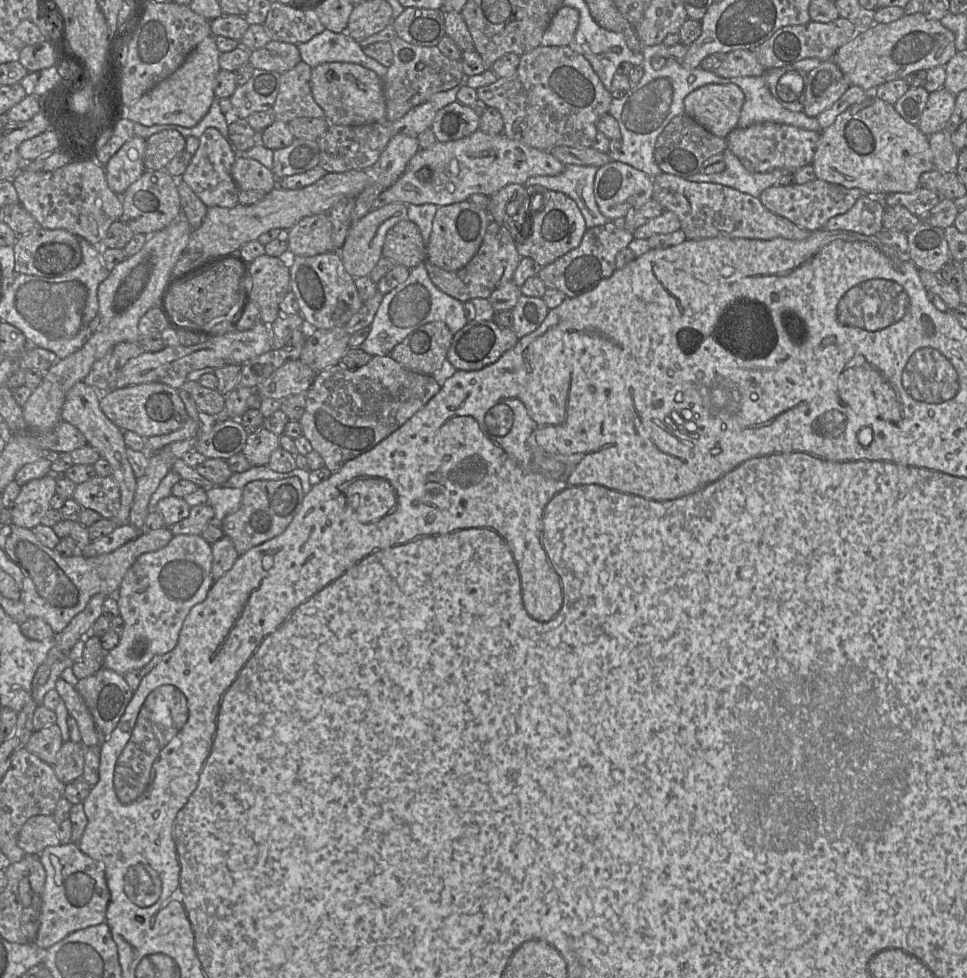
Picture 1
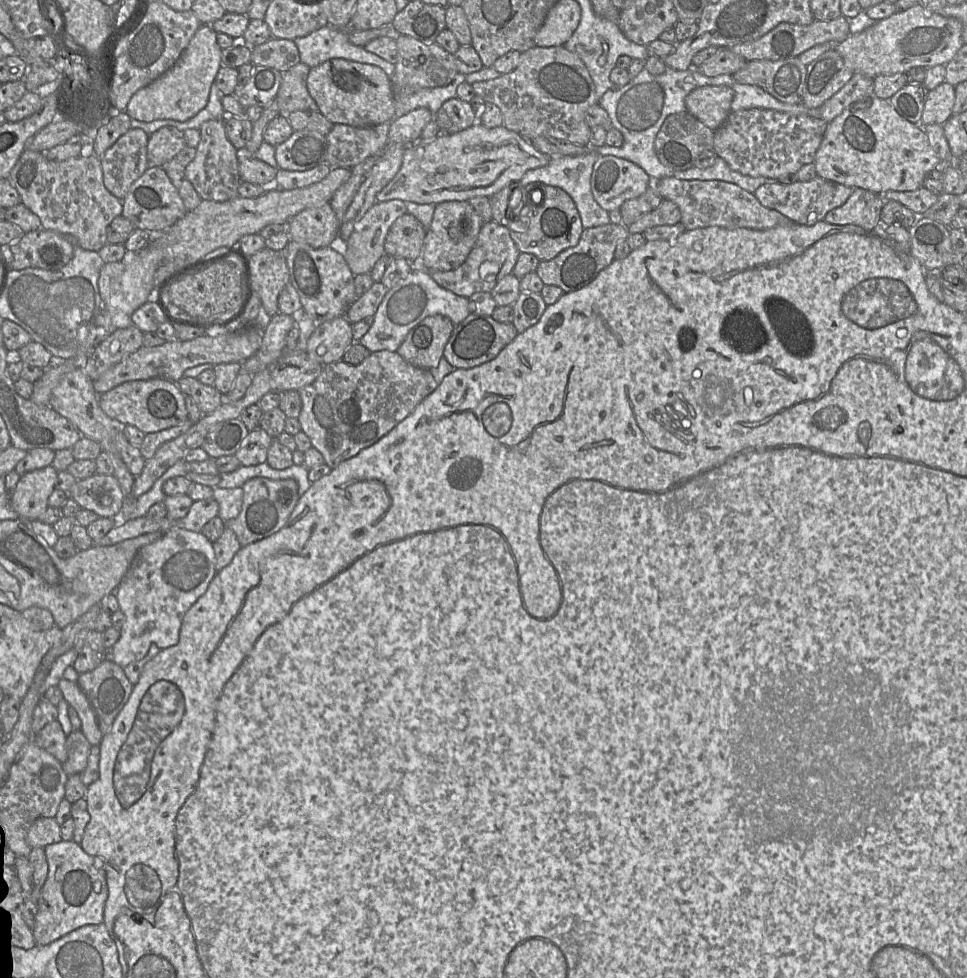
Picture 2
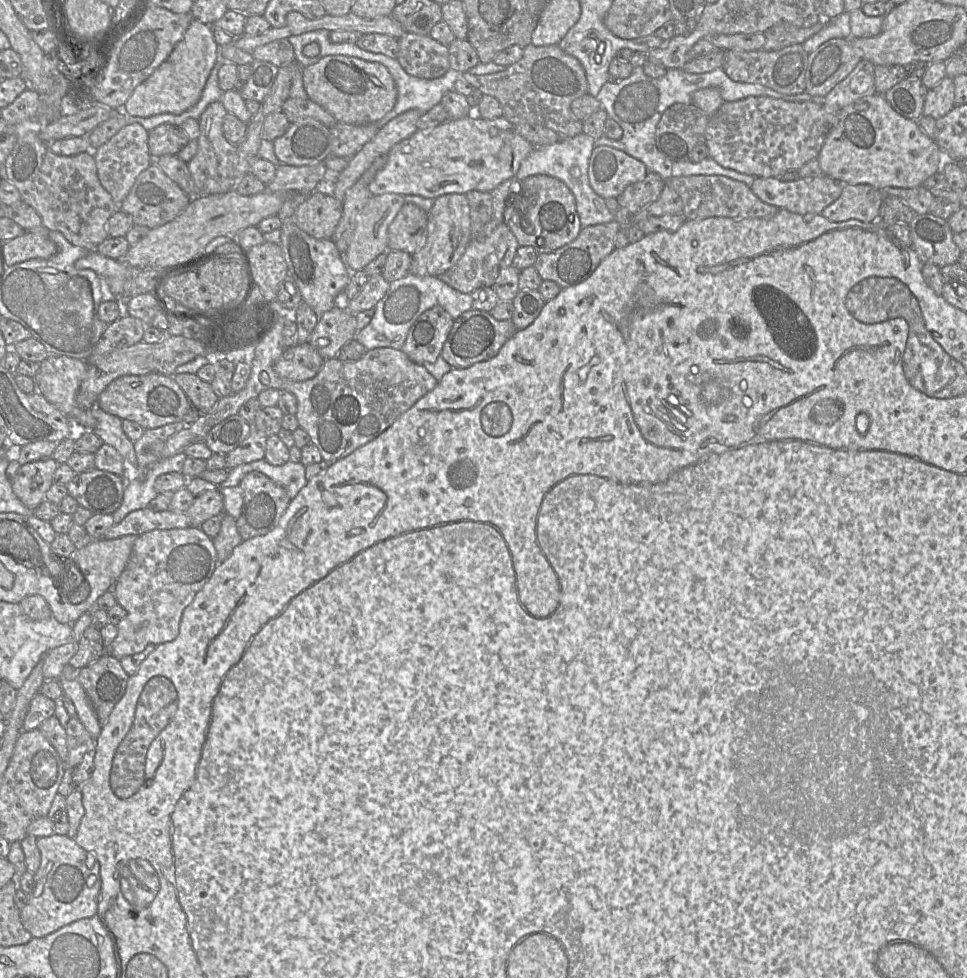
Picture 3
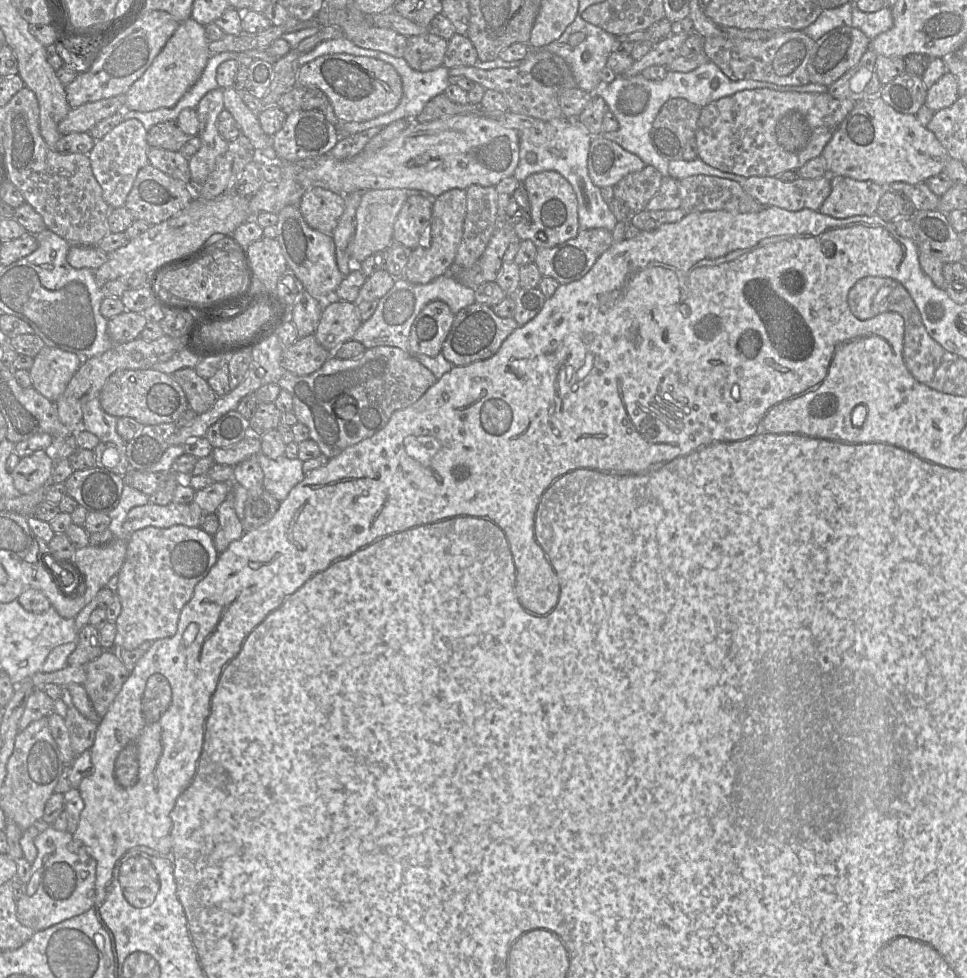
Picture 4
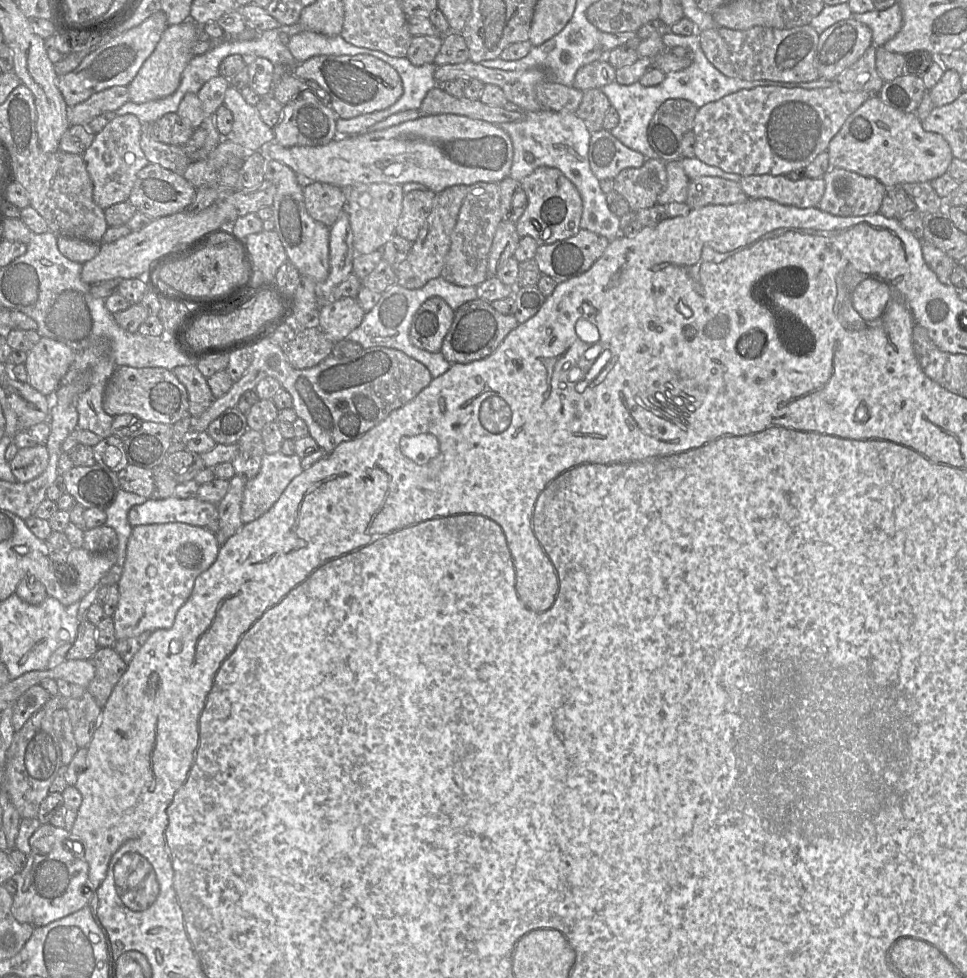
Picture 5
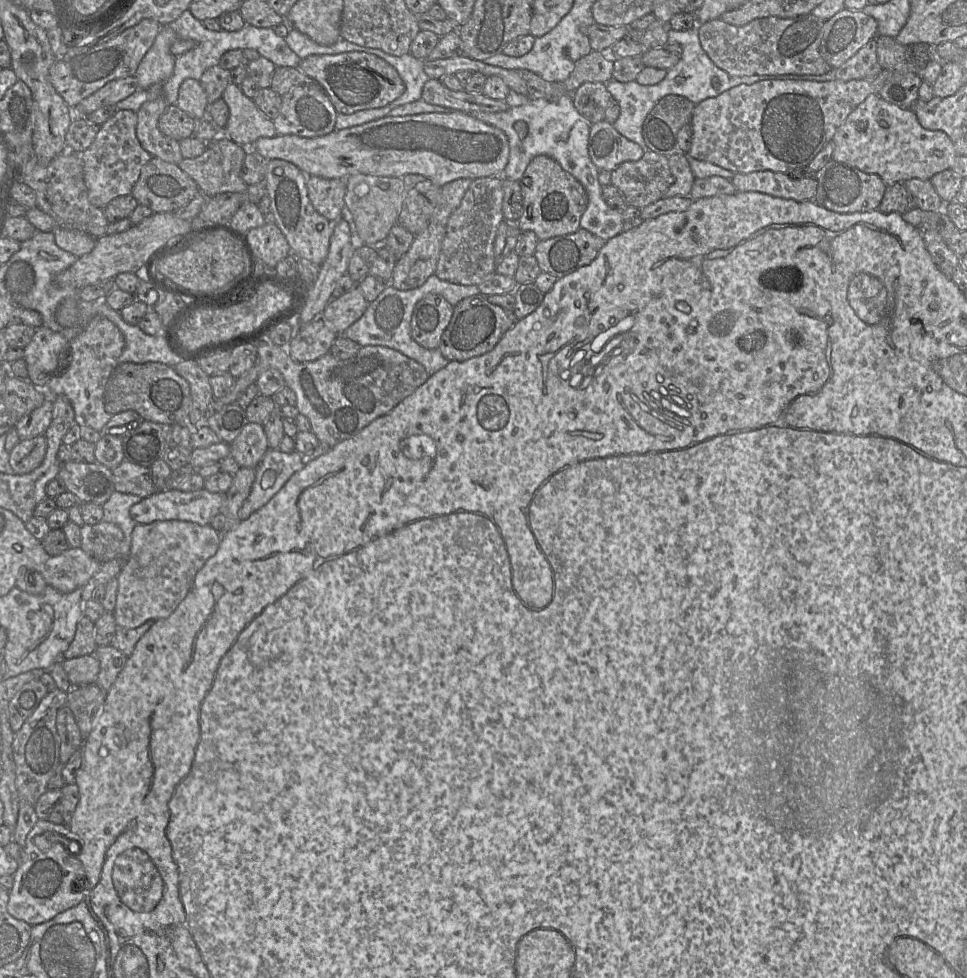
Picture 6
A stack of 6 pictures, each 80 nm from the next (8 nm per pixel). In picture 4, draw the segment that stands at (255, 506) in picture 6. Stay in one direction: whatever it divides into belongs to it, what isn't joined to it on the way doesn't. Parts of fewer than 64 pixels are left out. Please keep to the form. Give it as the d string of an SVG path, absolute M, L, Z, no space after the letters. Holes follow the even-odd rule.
M260 452L257 460L263 471L264 488L279 502L286 499L294 488L305 477L299 458L289 459L285 455L271 459Z

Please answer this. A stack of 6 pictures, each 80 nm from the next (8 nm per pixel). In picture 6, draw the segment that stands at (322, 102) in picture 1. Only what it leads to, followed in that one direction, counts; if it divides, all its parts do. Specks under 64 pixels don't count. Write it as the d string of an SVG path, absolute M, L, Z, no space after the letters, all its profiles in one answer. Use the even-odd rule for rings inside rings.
M365 52L310 55L300 61L298 69L319 84L339 114L384 107L405 91L405 84L395 68L378 56Z

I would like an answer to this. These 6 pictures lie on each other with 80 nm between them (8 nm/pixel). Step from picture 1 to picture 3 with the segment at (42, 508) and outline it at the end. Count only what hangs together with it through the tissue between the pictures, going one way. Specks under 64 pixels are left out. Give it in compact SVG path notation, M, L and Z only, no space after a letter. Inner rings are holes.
M52 457L20 465L12 479L12 489L16 497L27 508L34 510L46 500L45 495L54 483L53 477L58 465Z

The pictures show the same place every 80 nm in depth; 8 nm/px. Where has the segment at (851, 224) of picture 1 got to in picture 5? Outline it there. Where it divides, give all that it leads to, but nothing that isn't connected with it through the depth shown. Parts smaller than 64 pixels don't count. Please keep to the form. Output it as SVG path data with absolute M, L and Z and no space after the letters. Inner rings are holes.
M830 168L823 179L825 191L818 204L820 210L841 217L879 213L887 188L876 178Z

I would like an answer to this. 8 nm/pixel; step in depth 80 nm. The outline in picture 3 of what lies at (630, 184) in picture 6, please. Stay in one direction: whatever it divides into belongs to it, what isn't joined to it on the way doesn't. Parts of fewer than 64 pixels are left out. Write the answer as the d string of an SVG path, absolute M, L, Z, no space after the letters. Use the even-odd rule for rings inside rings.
M648 171L642 181L627 186L616 199L620 207L635 215L656 201L664 186L665 180L659 174Z

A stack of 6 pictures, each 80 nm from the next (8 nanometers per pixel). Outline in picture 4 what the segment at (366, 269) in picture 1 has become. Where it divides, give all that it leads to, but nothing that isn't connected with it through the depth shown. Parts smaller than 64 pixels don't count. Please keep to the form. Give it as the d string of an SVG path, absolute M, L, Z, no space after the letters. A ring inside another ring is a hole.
M398 188L366 190L361 193L361 201L355 215L355 235L351 251L354 265L377 252L384 252L393 242L394 223L406 199L405 191Z

